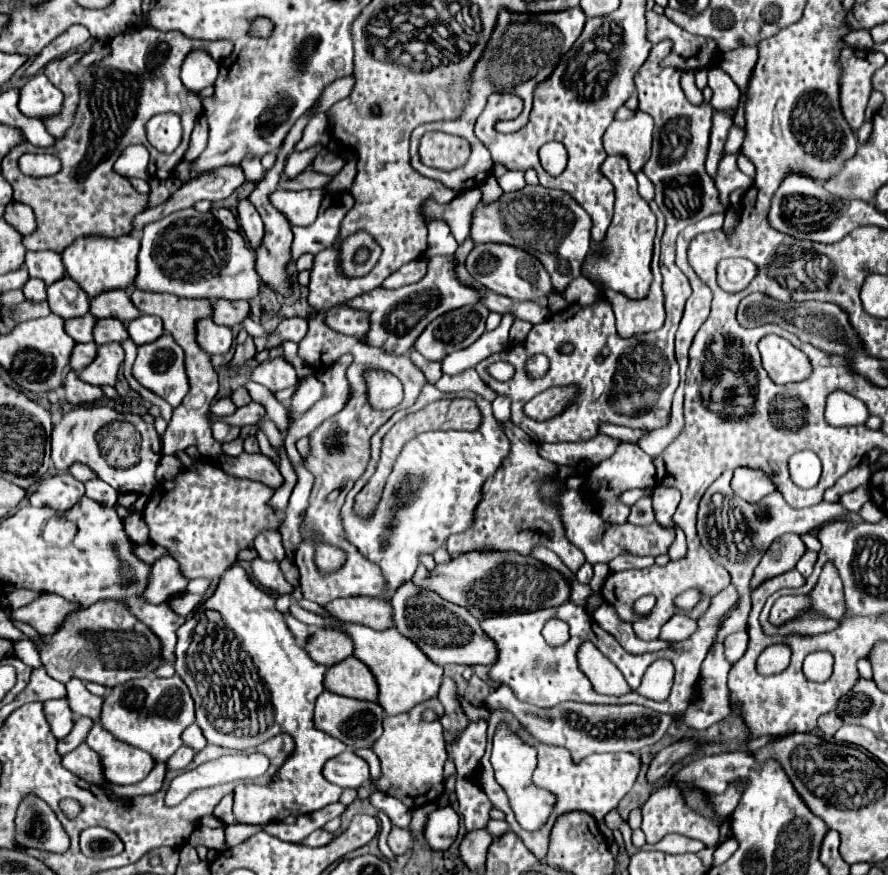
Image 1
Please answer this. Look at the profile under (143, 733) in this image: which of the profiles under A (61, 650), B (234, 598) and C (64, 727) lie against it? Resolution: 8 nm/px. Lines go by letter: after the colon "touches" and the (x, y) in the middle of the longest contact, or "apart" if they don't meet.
A: touches (131, 679)
B: touches (190, 694)
C: apart

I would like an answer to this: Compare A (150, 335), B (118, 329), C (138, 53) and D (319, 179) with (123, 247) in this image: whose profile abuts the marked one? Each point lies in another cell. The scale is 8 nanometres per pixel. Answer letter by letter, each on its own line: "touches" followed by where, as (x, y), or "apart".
A: apart
B: apart
C: touches (93, 237)
D: apart

